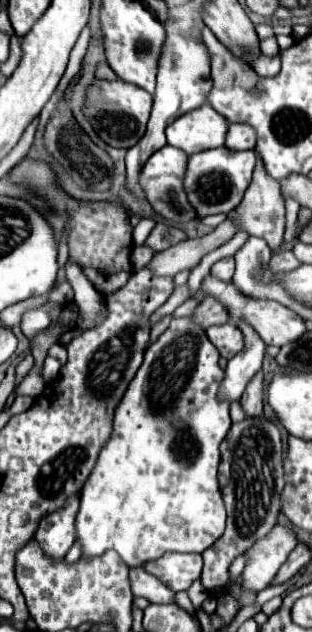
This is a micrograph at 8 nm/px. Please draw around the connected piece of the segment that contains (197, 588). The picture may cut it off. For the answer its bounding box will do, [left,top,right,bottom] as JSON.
[187,578,209,609]

